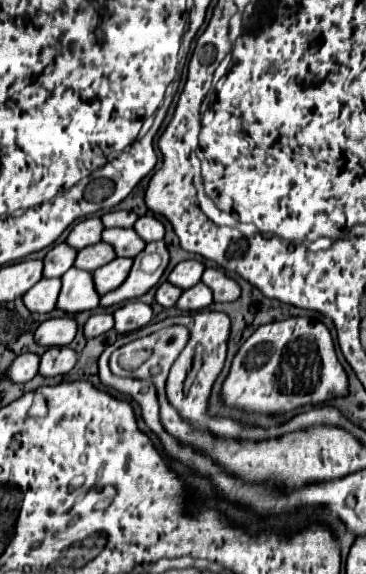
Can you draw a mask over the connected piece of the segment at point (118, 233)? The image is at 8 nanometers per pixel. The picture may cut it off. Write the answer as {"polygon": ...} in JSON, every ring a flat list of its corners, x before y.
{"polygon":[[120,227,106,229,102,241,110,243,116,249,118,257,136,257,146,247,146,243,138,237,134,229,120,229]]}

